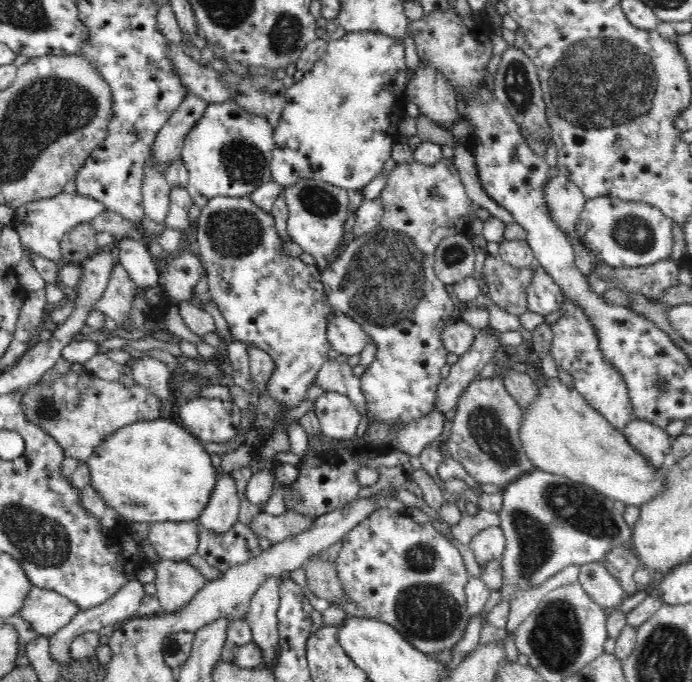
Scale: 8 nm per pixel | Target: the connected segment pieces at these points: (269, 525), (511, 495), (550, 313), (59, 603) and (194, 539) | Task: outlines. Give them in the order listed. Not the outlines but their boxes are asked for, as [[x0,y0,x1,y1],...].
[[249,511,314,544],[489,468,632,607],[527,264,565,319],[19,585,79,637],[148,521,200,561]]

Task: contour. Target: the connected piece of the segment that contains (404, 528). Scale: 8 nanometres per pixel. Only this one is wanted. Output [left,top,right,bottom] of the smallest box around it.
[334,506,471,656]

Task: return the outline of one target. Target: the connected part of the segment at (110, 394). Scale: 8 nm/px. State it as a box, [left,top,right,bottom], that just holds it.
[23,370,161,463]

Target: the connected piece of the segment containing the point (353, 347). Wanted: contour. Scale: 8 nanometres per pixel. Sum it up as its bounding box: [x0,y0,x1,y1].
[327,311,366,355]

